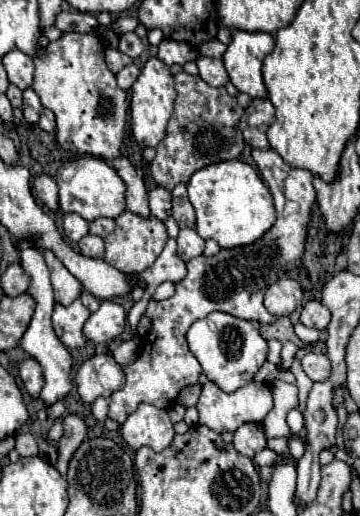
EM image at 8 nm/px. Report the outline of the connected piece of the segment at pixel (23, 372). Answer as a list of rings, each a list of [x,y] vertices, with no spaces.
[[[25,360],[19,368],[19,376],[23,380],[23,386],[25,390],[29,392],[31,398],[39,398],[39,392],[45,384],[45,378],[43,378],[43,370],[39,366],[37,360]]]

